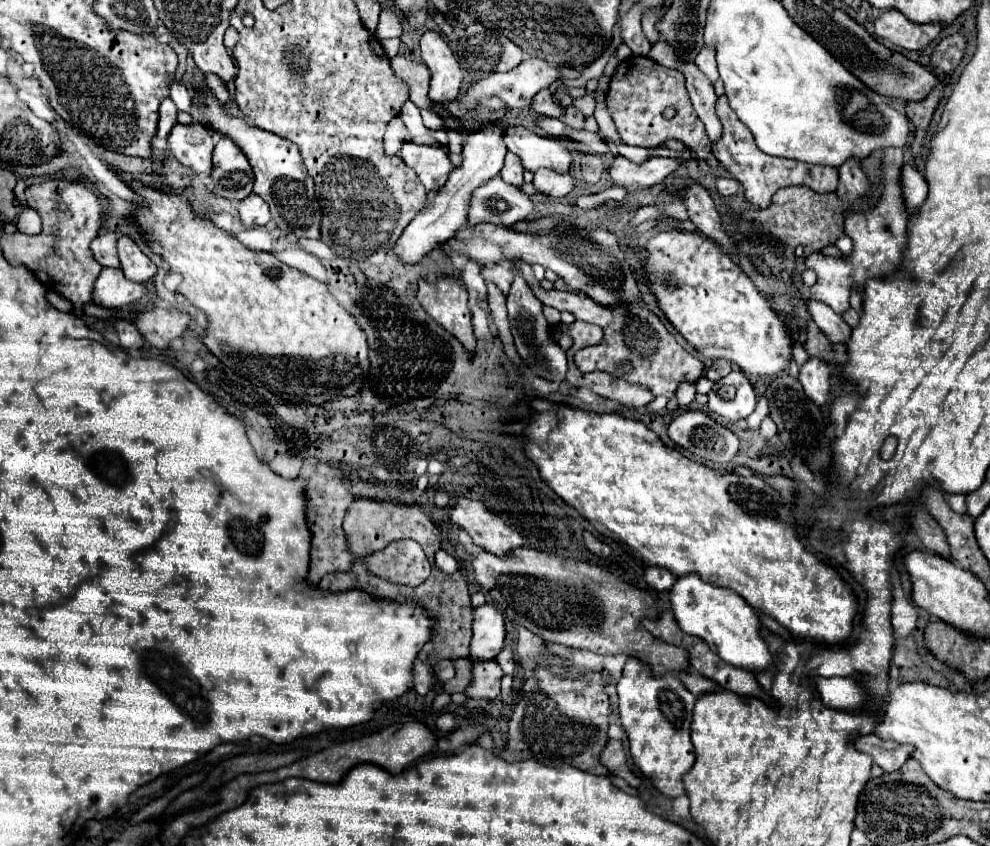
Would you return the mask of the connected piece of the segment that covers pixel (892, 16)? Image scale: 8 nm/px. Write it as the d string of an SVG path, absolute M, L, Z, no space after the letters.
M890 9L884 11L876 23L874 23L874 31L878 37L888 39L890 43L902 47L902 49L910 49L910 51L922 51L926 49L942 31L940 25L918 25L908 21L900 11Z

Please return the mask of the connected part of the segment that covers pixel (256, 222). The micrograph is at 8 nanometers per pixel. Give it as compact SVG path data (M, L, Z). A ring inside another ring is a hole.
M256 193L248 195L248 199L238 203L238 213L240 213L240 221L246 227L264 227L272 219L268 203Z

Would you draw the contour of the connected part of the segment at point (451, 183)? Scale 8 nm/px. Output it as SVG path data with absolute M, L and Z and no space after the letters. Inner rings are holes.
M492 123L492 125L488 125L476 133L462 131L462 137L464 137L464 149L462 149L464 161L462 161L462 165L452 171L448 183L440 191L428 193L422 211L408 223L402 237L396 241L394 251L402 263L416 265L430 251L434 251L436 247L440 247L442 243L452 239L452 235L466 225L464 219L466 219L468 195L472 193L472 187L480 187L480 183L486 183L488 179L492 179L492 175L498 175L502 165L504 165L506 147L504 147L504 135L500 135L500 125Z

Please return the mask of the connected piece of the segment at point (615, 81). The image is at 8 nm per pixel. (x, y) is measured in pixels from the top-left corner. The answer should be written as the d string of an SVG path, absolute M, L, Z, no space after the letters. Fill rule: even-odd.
M640 55L628 57L618 65L616 73L610 79L606 105L616 123L622 143L638 147L656 147L666 139L678 139L684 145L692 147L698 159L706 159L710 155L710 143L708 137L704 135L704 123L700 123L688 99L684 87L684 75L680 75L680 71L676 69L666 69L654 63L652 59ZM664 107L674 107L678 111L676 117L664 119L662 117Z

